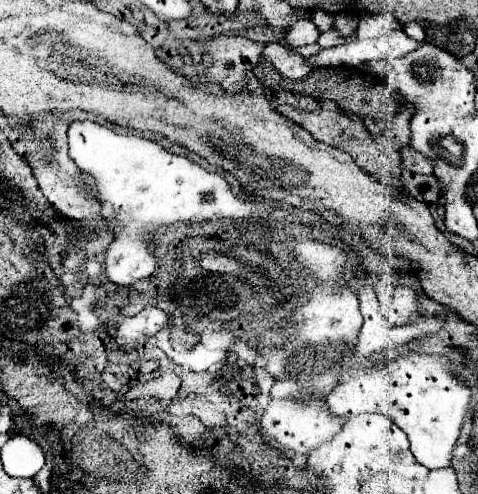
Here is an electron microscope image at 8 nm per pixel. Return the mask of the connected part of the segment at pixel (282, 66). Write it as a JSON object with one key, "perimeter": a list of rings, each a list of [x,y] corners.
{"perimeter":[[[270,40],[270,42],[264,44],[262,54],[260,54],[260,60],[262,62],[267,60],[280,74],[292,80],[302,79],[308,76],[310,70],[312,70],[308,64],[304,64],[304,58],[302,56],[292,54],[290,50],[286,50],[276,40]]]}

